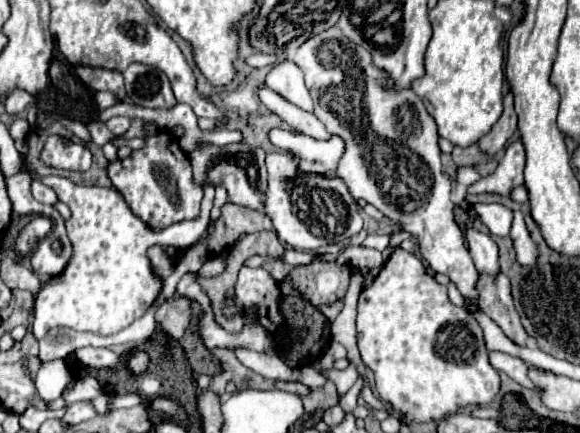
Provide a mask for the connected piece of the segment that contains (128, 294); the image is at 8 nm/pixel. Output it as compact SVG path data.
M16 139L16 149L24 159L24 167L32 179L48 185L62 203L72 211L72 217L66 221L68 239L72 243L72 257L58 277L50 277L36 297L36 317L32 323L32 333L36 339L42 339L48 329L64 325L76 331L90 331L100 337L116 335L128 327L134 319L142 317L162 289L162 279L154 275L152 261L148 259L148 247L154 243L162 246L176 246L186 250L204 233L210 221L210 209L214 201L212 183L204 183L204 199L200 215L192 221L180 221L166 229L152 231L144 221L140 221L132 209L126 205L118 189L106 187L82 187L64 177L42 177L26 161L28 145L26 139Z

